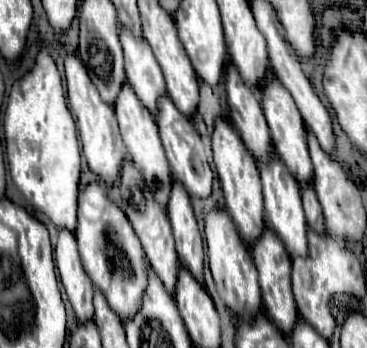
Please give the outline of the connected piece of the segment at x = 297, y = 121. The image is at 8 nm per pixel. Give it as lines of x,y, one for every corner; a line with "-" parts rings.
267,77
267,81
263,81
261,105
263,105
263,113
267,117
271,141
273,141
277,155
281,157
281,161
287,165
287,169
293,173
293,177
299,183
309,183
313,179
313,165
311,165
311,157
307,151
307,139
305,139
307,131
305,131
301,113
295,105
291,93
287,93
287,89
283,89
283,85
279,85
277,77

